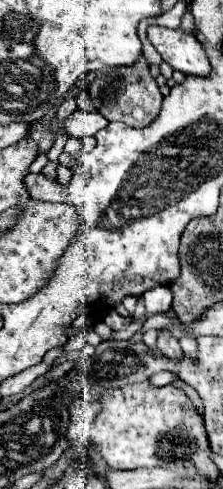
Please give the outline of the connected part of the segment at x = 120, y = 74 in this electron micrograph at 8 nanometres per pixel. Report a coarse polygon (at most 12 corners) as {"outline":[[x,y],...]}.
{"outline":[[144,54],[86,92],[108,122],[146,128],[164,98]]}

